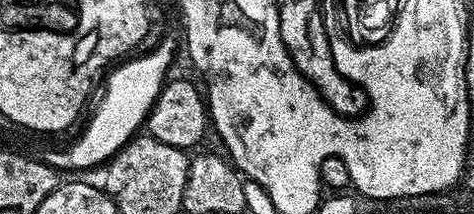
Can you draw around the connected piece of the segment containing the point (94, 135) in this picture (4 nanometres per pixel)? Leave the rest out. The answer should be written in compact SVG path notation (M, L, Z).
M165 34L157 46L149 52L135 56L122 64L110 77L107 76L108 87L104 91L102 101L95 111L90 123L69 153L50 151L44 155L45 162L55 169L68 169L71 165L76 169L86 169L105 164L112 159L115 152L130 141L133 135L143 126L156 98L163 88L166 75L176 51L176 41Z

